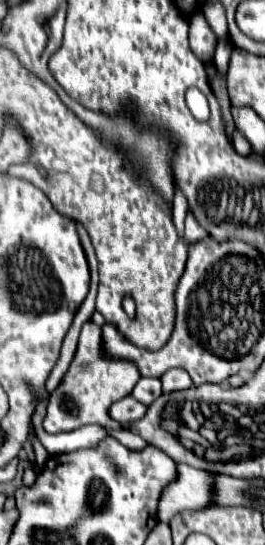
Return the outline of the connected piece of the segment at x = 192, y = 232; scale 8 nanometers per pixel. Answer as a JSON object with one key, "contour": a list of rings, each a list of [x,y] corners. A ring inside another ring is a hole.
{"contour":[[[188,212],[186,214],[186,230],[184,230],[184,240],[188,242],[188,244],[192,244],[192,242],[196,242],[196,240],[202,240],[204,236],[206,236],[208,232],[196,222],[196,218],[192,216],[192,212]]]}

